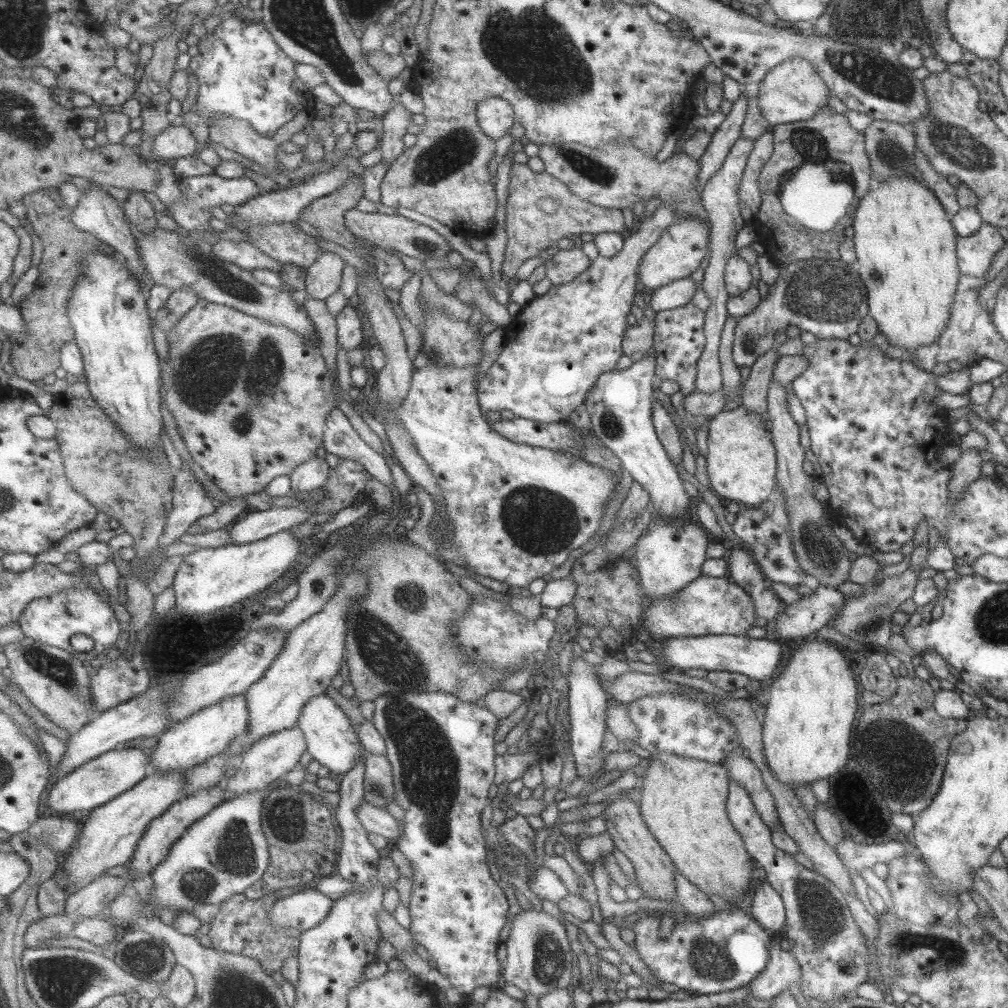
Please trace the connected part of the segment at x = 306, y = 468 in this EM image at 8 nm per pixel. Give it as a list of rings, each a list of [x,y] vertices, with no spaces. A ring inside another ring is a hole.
[[[313,457],[305,461],[301,466],[292,472],[292,485],[290,497],[296,497],[301,492],[310,493],[312,490],[321,489],[329,480],[331,466],[325,462],[324,458]]]

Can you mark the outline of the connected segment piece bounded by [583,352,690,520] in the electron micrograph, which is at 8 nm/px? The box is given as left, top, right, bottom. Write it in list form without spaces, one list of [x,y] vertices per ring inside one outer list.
[[[655,352],[645,356],[642,360],[632,362],[625,370],[613,370],[601,374],[599,381],[592,386],[585,398],[584,409],[587,410],[591,420],[589,430],[601,440],[605,447],[608,447],[620,459],[620,465],[627,470],[632,480],[641,484],[643,490],[649,493],[649,503],[653,506],[654,516],[663,519],[687,519],[684,515],[689,508],[690,497],[683,490],[683,481],[675,469],[675,465],[669,460],[662,444],[659,443],[651,422],[651,383],[655,379]]]

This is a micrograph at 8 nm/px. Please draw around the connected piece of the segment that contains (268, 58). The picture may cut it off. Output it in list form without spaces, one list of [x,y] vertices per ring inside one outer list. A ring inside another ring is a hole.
[[[235,14],[222,16],[222,21],[210,35],[199,40],[198,54],[191,58],[189,67],[199,78],[199,95],[194,108],[207,122],[211,117],[237,117],[251,123],[257,132],[267,138],[273,138],[275,132],[291,122],[303,110],[312,112],[315,108],[315,98],[312,88],[303,82],[297,74],[298,62],[293,60],[279,46],[273,33],[261,22],[251,22],[249,18],[239,18]]]

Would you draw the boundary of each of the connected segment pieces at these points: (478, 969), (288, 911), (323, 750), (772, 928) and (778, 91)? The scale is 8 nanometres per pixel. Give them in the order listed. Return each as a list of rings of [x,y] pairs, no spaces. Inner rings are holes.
[[[401,692],[400,694],[384,694],[374,701],[375,710],[372,720],[379,732],[385,737],[388,744],[388,759],[394,766],[395,788],[397,793],[397,803],[405,810],[403,819],[403,830],[401,839],[397,842],[398,850],[406,857],[414,869],[414,881],[412,888],[412,898],[410,901],[410,915],[412,918],[411,927],[409,928],[416,942],[422,945],[430,954],[431,960],[434,962],[438,970],[449,978],[449,981],[459,993],[463,996],[477,992],[481,987],[488,987],[491,984],[502,984],[505,963],[499,960],[497,950],[501,942],[501,930],[505,928],[509,914],[509,898],[505,896],[505,892],[501,890],[499,882],[493,880],[491,872],[489,872],[489,852],[486,836],[483,836],[483,824],[481,824],[481,816],[483,810],[489,806],[489,790],[496,782],[497,765],[495,754],[495,732],[497,732],[497,718],[491,710],[487,708],[479,708],[477,704],[465,702],[457,695],[446,692]]]
[[[303,887],[277,902],[269,922],[276,927],[293,927],[305,932],[326,921],[333,905],[335,901],[319,889]]]
[[[326,693],[312,698],[303,708],[299,726],[303,729],[308,742],[308,752],[314,760],[330,768],[336,774],[349,774],[358,762],[366,757],[366,748],[360,734],[351,726],[349,716],[337,706],[337,700]]]
[[[763,880],[753,882],[751,916],[770,933],[780,935],[785,924],[785,908],[780,895]]]
[[[793,57],[781,61],[758,82],[757,98],[758,107],[762,117],[770,124],[771,128],[779,124],[809,120],[822,107],[828,104],[830,97],[829,87],[821,80],[814,71],[813,66],[804,58]]]

